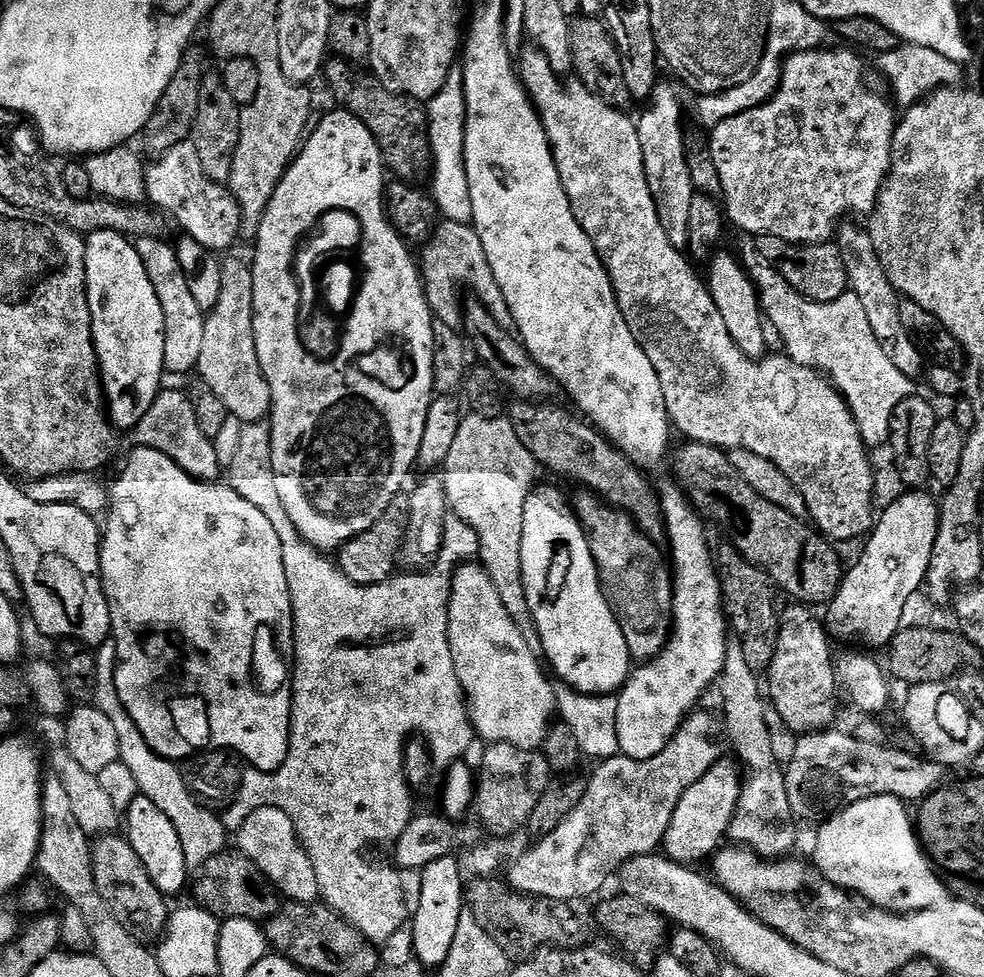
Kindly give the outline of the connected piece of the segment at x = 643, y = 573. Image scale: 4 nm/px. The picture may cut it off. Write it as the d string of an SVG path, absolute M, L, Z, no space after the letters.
M587 490L577 491L576 504L574 500L574 515L583 526L588 536L588 545L600 572L600 588L612 608L620 628L626 638L626 646L630 646L633 661L651 662L660 655L660 651L668 644L672 631L672 577L666 556L659 552L657 541L645 536L636 526L636 521L627 512L605 504L598 496Z

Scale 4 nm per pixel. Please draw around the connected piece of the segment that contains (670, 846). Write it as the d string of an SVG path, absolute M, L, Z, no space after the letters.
M721 758L717 764L710 766L710 770L706 770L706 774L702 774L702 778L698 778L686 794L682 794L664 835L663 855L675 864L685 866L699 865L699 860L707 861L728 836L728 827L738 806L741 779L742 769L735 759Z

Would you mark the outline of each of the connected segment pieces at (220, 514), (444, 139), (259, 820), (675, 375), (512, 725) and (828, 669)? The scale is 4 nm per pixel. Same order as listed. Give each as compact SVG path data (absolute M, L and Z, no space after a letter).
M139 446L128 456L128 461L124 464L124 469L120 472L120 477L116 480L116 485L112 488L112 509L108 512L108 528L103 529L100 542L100 578L104 581L104 593L110 606L110 618L112 619L111 639L116 645L116 693L122 702L122 706L130 714L130 718L142 730L142 738L146 738L149 746L158 753L159 756L173 762L183 761L185 758L205 750L227 750L236 753L243 758L257 772L277 772L286 762L288 753L288 743L292 733L292 670L293 665L290 661L296 655L296 623L292 617L291 592L287 585L286 569L283 566L282 543L278 538L274 525L262 514L253 503L246 502L241 494L234 491L227 483L205 482L197 480L191 476L185 468L181 468L172 457L164 452L159 452L151 446Z
M446 86L427 103L428 142L431 144L433 170L430 174L432 188L430 194L436 202L439 215L444 220L470 224L473 203L470 201L469 180L466 178L465 150L465 104L463 93Z
M256 808L250 818L242 822L235 833L238 851L275 886L281 897L298 904L315 904L320 900L318 878L314 878L314 866L300 845L292 819L277 808Z
M529 50L521 60L519 57L518 75L524 86L524 91L527 92L529 100L536 109L541 125L544 127L548 145L552 147L552 157L558 166L558 178L566 190L566 198L574 210L574 218L578 218L578 226L582 226L582 230L586 230L586 234L592 239L592 245L596 247L596 253L600 255L600 260L604 263L605 270L608 271L618 306L623 310L626 322L630 326L634 338L642 346L646 358L650 358L650 362L658 374L658 382L662 382L662 394L666 398L668 418L674 425L675 431L677 428L682 435L688 436L684 438L689 441L710 444L713 448L731 450L737 446L743 446L754 454L762 454L762 458L772 460L788 475L790 482L794 482L794 486L800 491L806 502L811 523L829 540L839 542L839 540L856 540L859 536L861 538L867 537L874 527L872 495L876 492L876 480L872 477L872 464L868 461L870 452L863 438L860 437L854 414L848 409L848 404L831 380L825 378L821 373L815 372L812 368L794 362L787 354L779 354L780 356L768 354L763 358L753 359L753 357L742 354L742 350L738 350L734 338L730 338L730 334L726 330L726 322L722 322L722 314L718 314L718 306L714 306L714 298L710 294L707 283L701 277L700 280L696 277L695 270L688 265L689 257L681 249L670 246L670 238L666 238L666 230L662 230L662 222L658 218L658 210L656 209L656 200L652 197L650 182L646 178L640 129L637 121L631 120L627 116L629 114L627 111L610 107L602 98L598 98L593 92L590 92L587 86L581 84L579 80L572 78L569 79L569 84L563 84L560 81L563 79L553 70L550 62L541 52Z
M461 563L452 573L452 593L448 603L448 641L454 658L454 670L464 691L468 717L472 719L475 735L479 739L481 736L488 744L539 749L558 712L556 689L553 681L548 681L549 673L540 669L541 661L537 653L522 638L518 626L514 626L514 620L502 606L502 600L494 590L494 582L490 582L490 574L479 563Z
M800 602L791 606L780 612L778 642L772 665L766 669L766 696L790 731L795 734L823 732L833 727L832 719L836 716L838 681L832 656L834 644L821 617L812 616L811 607Z

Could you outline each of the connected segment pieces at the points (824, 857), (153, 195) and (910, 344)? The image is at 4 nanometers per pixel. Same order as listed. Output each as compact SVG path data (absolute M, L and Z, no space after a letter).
M875 796L854 802L849 808L842 808L834 816L829 816L819 825L816 832L816 849L813 850L811 859L814 861L814 867L822 873L825 878L836 888L843 888L844 891L853 893L862 900L867 900L873 908L885 908L888 912L921 912L923 908L929 908L939 904L945 895L946 889L933 865L930 863L925 851L920 846L920 841L916 834L913 817L907 812L905 801L900 800L897 796Z
M191 139L171 148L167 154L147 165L144 173L147 199L161 213L173 216L181 224L183 235L189 236L213 254L221 254L242 232L242 217L231 191L223 183L213 182L198 162L198 150Z
M841 223L838 228L838 247L842 254L842 262L846 266L848 287L858 298L858 302L862 302L866 310L866 318L869 319L870 326L874 330L874 336L878 338L878 342L882 342L882 350L886 350L890 362L894 363L894 366L906 377L917 381L919 375L925 373L926 360L902 324L901 297L890 282L890 278L886 278L886 270L882 270L882 262L878 262L878 250L874 250L874 242L867 227L860 225L859 228L856 224L848 223Z

